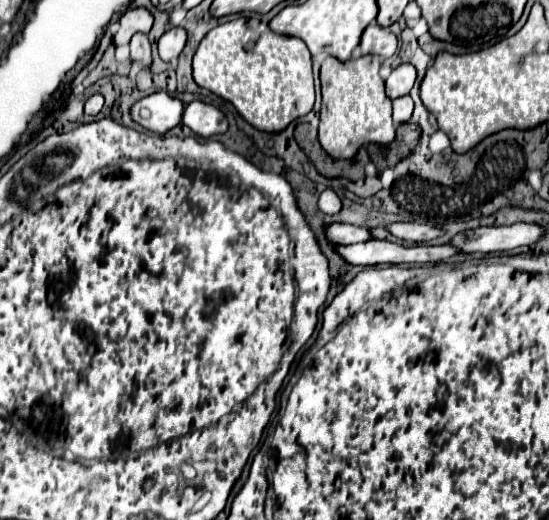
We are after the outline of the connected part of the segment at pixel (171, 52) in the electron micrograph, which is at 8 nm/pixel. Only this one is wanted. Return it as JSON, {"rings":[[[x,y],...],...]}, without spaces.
{"rings":[[[172,28],[170,32],[166,32],[158,40],[160,58],[164,62],[172,62],[172,60],[176,60],[182,54],[184,46],[186,46],[186,30],[184,28]]]}

